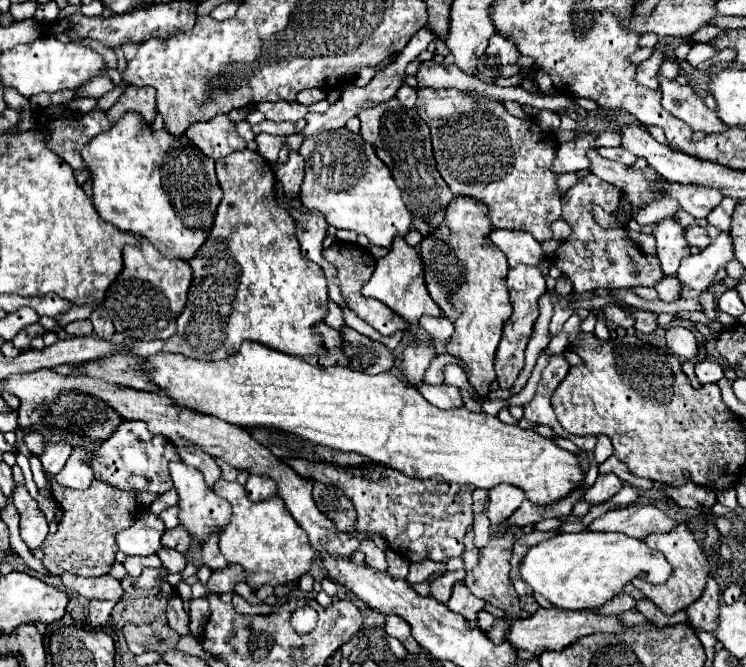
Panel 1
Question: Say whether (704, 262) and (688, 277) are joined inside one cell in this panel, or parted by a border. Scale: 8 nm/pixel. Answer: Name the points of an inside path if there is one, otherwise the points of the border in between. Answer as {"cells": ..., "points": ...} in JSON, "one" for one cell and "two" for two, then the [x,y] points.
{"cells":"one","points":[[696,269]]}

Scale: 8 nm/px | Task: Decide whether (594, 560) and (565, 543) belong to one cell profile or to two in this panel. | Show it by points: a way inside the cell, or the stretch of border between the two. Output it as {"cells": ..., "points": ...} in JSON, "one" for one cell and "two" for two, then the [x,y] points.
{"cells":"one","points":[[584,548]]}

